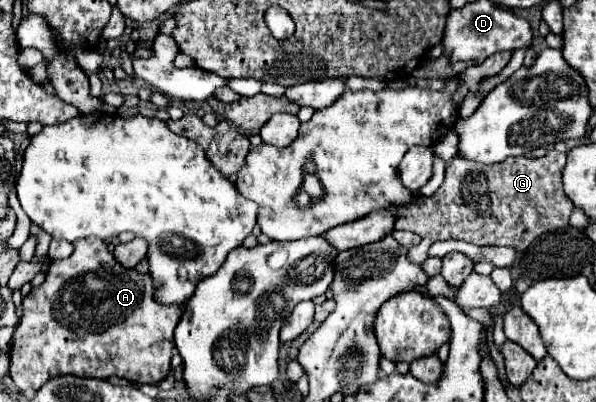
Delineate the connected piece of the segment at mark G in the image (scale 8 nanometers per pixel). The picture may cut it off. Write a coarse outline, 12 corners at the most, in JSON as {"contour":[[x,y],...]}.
{"contour":[[565,153],[493,167],[453,159],[395,229],[527,249],[569,225]]}

